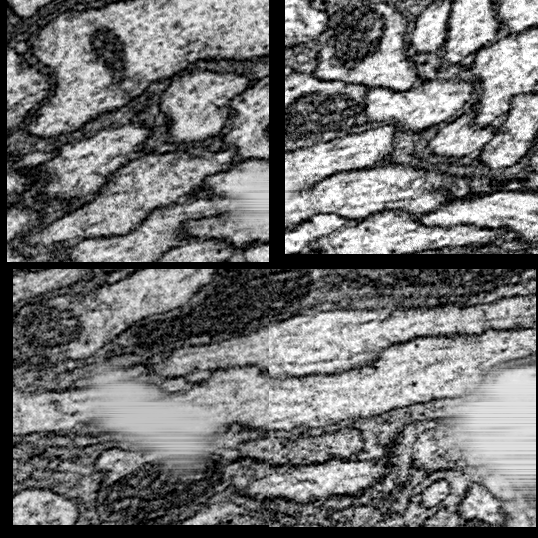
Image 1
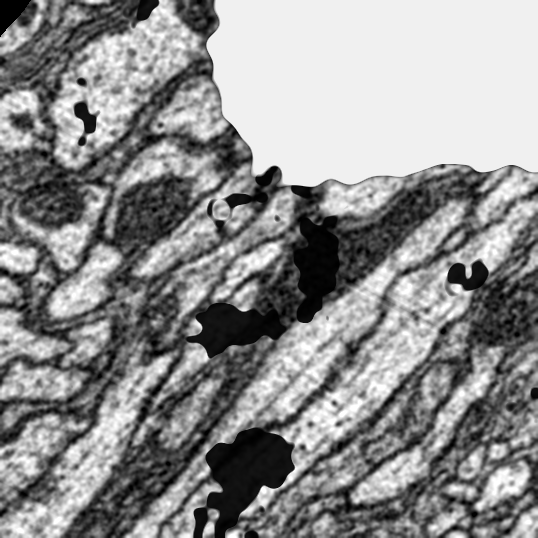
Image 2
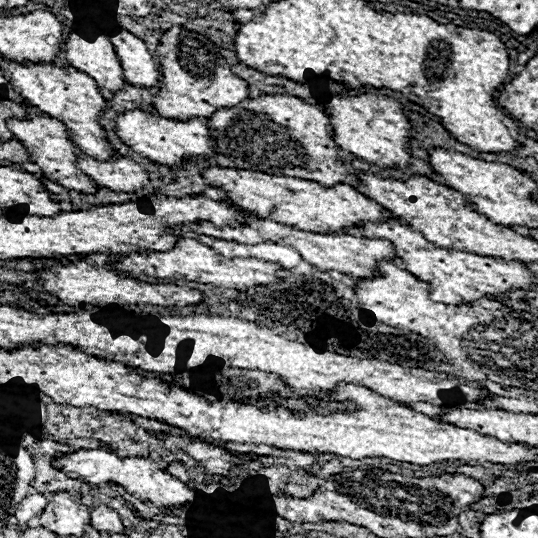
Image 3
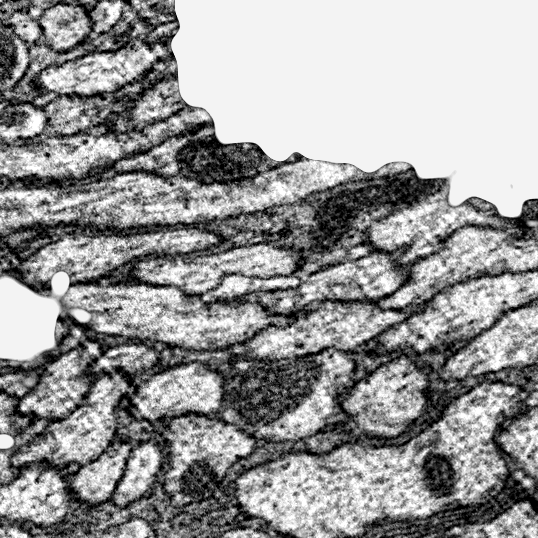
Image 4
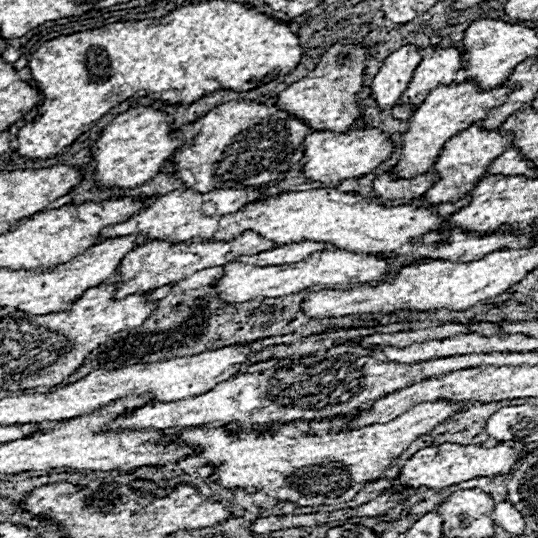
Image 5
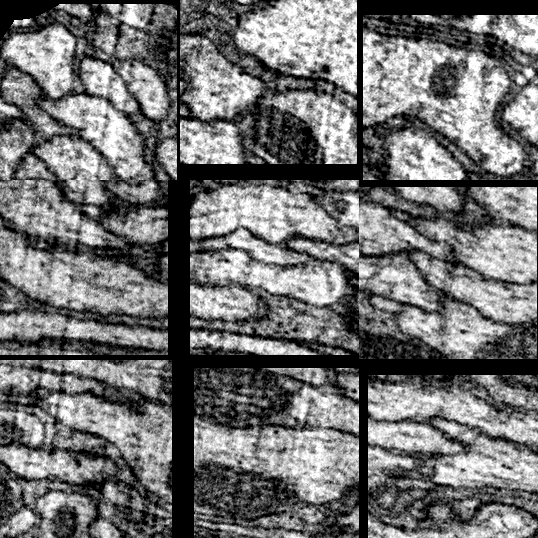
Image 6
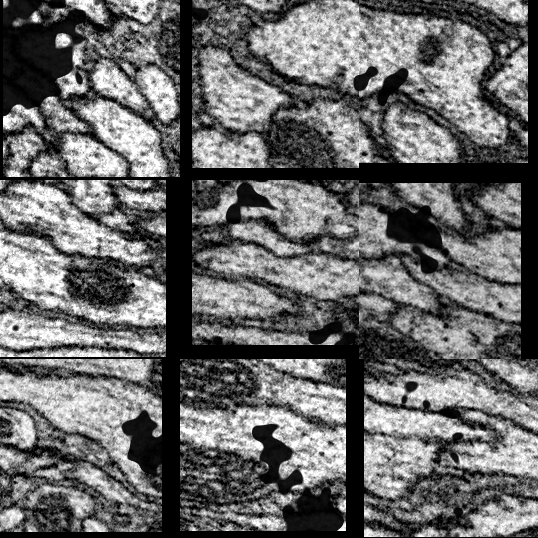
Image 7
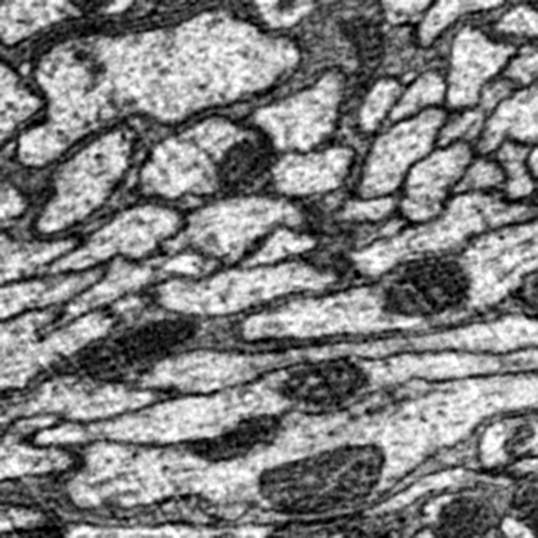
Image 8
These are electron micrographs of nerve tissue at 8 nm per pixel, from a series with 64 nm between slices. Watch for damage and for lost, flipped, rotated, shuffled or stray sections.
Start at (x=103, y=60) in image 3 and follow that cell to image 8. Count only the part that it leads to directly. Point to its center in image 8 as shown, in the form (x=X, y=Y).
(x=427, y=91)

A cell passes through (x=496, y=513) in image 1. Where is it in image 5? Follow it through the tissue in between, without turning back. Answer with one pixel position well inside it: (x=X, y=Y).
(x=467, y=515)

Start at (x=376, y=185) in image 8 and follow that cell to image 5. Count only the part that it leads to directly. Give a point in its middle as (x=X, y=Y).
(x=447, y=110)

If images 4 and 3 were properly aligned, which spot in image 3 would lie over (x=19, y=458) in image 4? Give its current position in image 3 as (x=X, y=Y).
(x=19, y=82)

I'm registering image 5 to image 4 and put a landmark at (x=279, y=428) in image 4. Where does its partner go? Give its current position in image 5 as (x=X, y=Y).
(x=258, y=110)

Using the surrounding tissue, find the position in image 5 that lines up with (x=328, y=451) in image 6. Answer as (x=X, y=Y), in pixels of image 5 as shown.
(x=223, y=442)

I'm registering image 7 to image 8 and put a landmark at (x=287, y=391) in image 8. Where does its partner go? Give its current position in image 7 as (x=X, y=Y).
(x=237, y=383)

